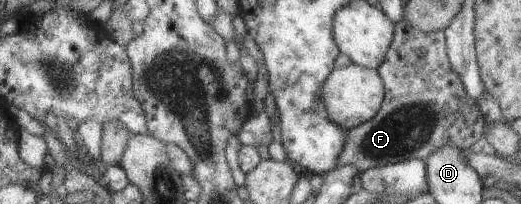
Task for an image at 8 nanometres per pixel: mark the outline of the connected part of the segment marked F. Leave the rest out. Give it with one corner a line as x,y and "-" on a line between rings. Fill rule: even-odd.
404,20
397,21
393,24
393,36
383,62
376,70
383,81
382,103
372,119
348,130
336,166
354,166
363,172
368,168
410,158
426,159
431,151
446,144
464,150
482,141
485,119
478,109
477,101
466,93
460,77
449,64
443,31
424,33
410,27

